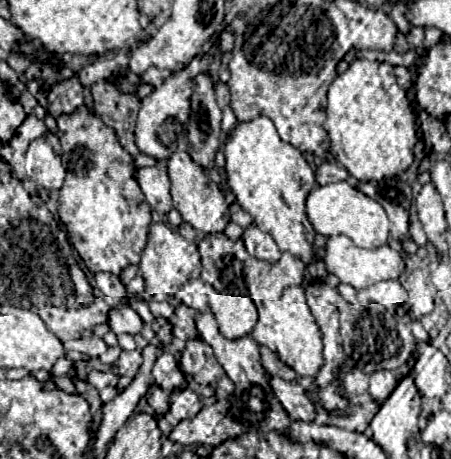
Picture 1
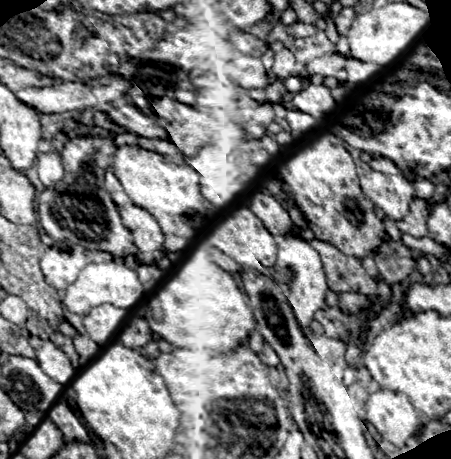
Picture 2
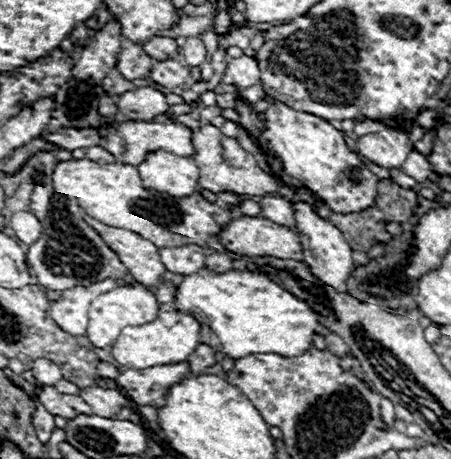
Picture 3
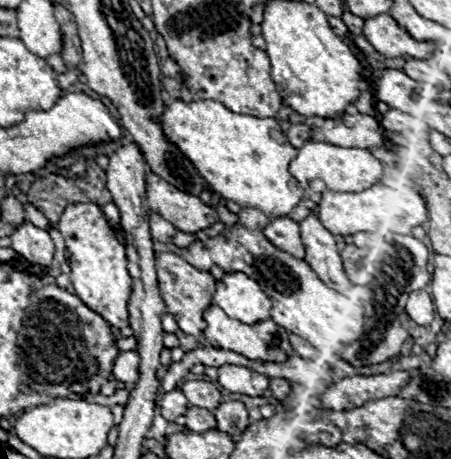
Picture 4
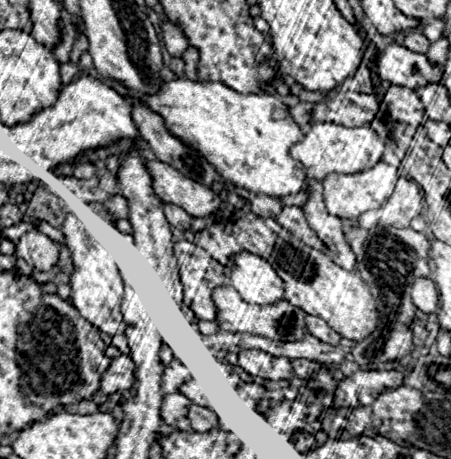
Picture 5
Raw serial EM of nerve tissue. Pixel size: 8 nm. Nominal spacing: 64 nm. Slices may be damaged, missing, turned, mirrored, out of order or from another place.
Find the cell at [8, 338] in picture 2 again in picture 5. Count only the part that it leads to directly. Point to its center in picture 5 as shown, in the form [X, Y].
[435, 99]

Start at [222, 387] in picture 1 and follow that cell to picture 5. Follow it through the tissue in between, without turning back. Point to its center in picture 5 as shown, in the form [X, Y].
[304, 369]

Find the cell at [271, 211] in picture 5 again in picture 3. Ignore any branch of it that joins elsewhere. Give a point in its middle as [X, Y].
[221, 263]

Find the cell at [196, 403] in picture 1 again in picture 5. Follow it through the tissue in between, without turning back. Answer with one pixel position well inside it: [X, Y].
[252, 398]

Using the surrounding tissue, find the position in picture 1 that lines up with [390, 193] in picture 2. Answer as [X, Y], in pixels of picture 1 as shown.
[38, 161]

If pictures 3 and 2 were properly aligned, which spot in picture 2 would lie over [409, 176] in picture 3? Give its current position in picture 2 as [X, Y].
[406, 232]

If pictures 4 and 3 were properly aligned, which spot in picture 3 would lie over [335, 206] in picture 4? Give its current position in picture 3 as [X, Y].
[144, 304]

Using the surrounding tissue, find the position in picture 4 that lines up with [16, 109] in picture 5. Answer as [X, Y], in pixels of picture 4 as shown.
[10, 113]

